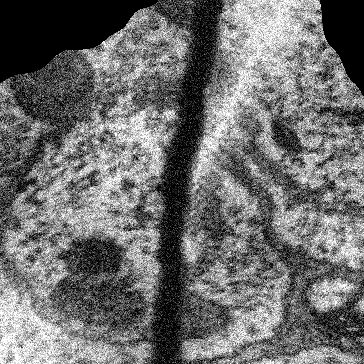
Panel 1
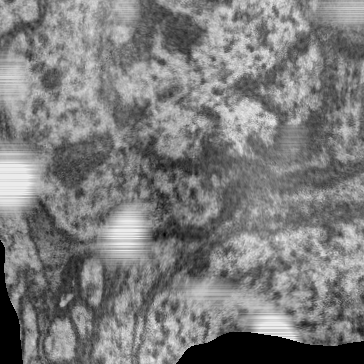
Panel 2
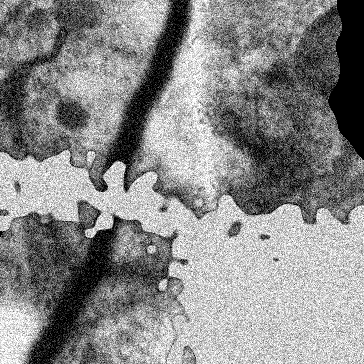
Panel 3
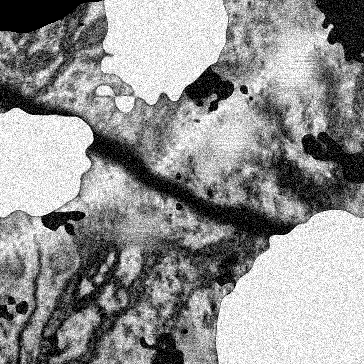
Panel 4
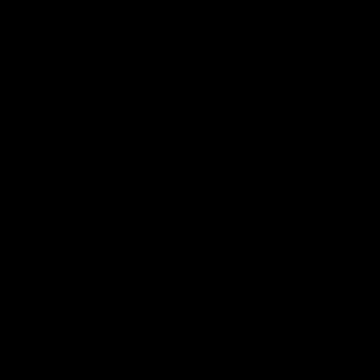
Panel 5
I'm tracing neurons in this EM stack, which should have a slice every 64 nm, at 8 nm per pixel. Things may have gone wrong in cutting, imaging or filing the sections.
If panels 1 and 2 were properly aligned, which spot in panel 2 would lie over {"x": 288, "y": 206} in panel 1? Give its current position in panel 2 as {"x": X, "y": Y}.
{"x": 173, "y": 260}

